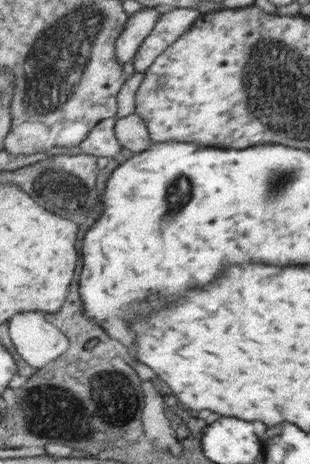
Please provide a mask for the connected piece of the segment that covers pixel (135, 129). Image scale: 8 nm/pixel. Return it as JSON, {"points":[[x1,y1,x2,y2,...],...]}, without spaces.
{"points":[[137,112,121,117,116,125,117,136,125,148,135,153,146,152,155,145,148,123]]}

